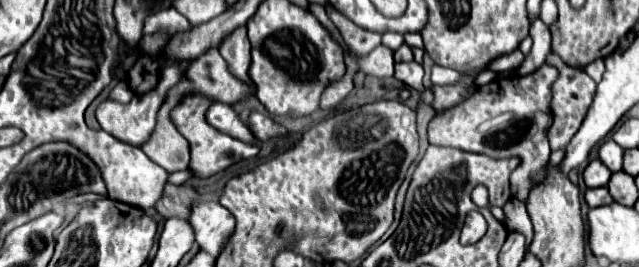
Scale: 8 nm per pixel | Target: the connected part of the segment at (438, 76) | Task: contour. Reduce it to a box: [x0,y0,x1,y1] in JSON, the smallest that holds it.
[432,66,463,84]

